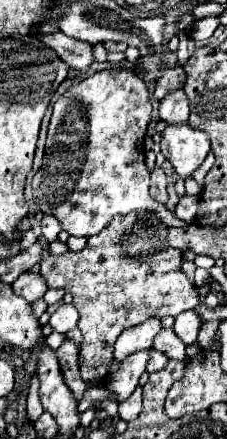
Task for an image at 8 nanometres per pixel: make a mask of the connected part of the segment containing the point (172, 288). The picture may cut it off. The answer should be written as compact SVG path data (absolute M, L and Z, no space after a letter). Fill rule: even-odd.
M129 212L125 216L115 216L99 234L87 238L87 246L81 252L65 252L59 256L47 256L41 262L41 276L47 280L49 288L63 288L73 294L73 306L79 310L77 328L83 334L79 368L85 382L101 382L109 374L109 364L113 360L113 344L117 336L131 326L145 322L147 318L177 316L179 312L193 310L197 306L199 292L187 280L179 268L179 250L165 244L167 226L153 216L153 212Z

